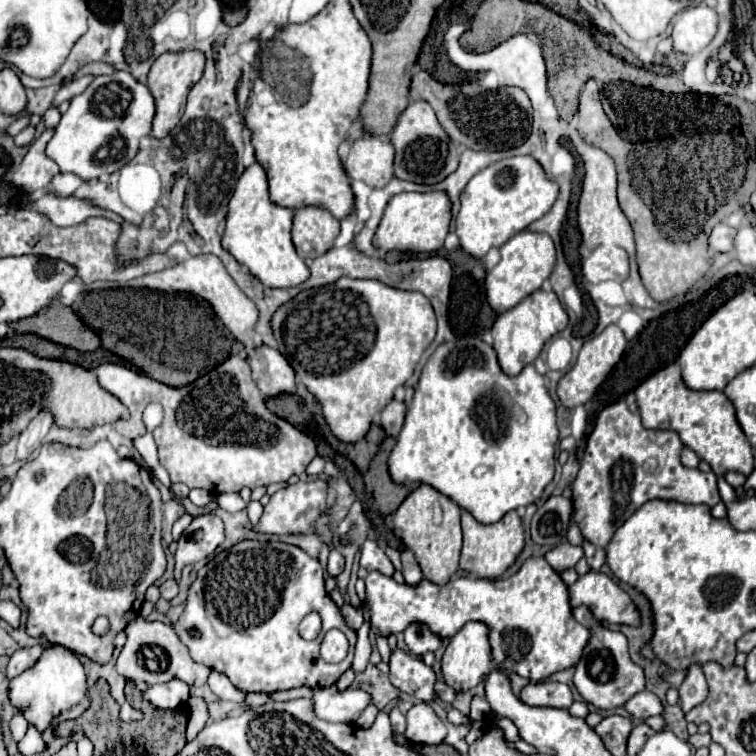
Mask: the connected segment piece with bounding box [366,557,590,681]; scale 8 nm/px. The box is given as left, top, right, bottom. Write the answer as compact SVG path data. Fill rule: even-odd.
M530 557L522 563L522 567L498 581L488 579L476 579L476 577L460 577L452 579L446 585L430 583L428 579L422 579L418 585L398 585L392 577L382 575L380 571L370 571L366 577L366 599L370 605L370 621L372 629L382 631L386 637L390 633L404 631L412 621L428 623L432 631L436 631L440 637L452 637L456 635L462 625L468 621L482 621L490 627L490 645L492 645L492 667L494 669L506 669L508 673L518 673L520 677L526 677L530 681L544 681L552 673L570 669L578 663L584 647L590 641L590 631L580 625L574 615L572 607L568 603L568 587L562 581L560 573L556 573L544 557Z

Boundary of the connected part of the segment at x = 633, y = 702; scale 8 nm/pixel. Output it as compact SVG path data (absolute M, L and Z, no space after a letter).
M642 691L640 695L634 695L624 705L624 709L636 719L648 719L648 717L654 717L654 715L662 715L664 705L652 691Z

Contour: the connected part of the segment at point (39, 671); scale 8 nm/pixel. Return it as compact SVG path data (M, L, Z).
M52 645L50 649L46 649L42 653L42 657L36 661L34 667L26 669L24 673L20 673L18 677L14 677L10 681L10 701L12 701L12 705L18 707L20 711L24 711L28 723L34 725L38 731L50 729L52 719L60 711L78 705L84 695L86 695L84 667L72 651L68 651L60 645Z

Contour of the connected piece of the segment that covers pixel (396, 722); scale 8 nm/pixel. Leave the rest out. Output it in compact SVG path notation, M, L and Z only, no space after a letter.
M392 707L392 711L390 711L390 721L392 721L394 733L402 735L402 733L404 733L404 715L400 713L398 707Z

